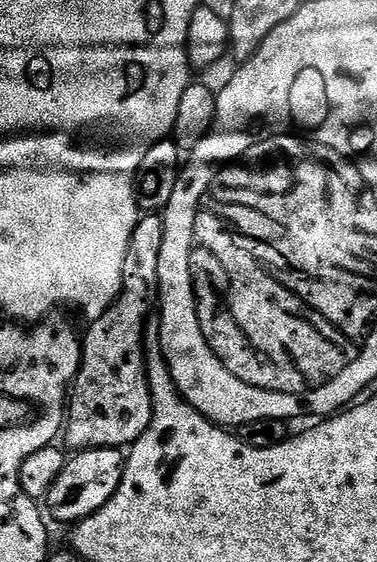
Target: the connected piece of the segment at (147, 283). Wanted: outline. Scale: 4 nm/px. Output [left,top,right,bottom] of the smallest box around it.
[65,213,165,453]

